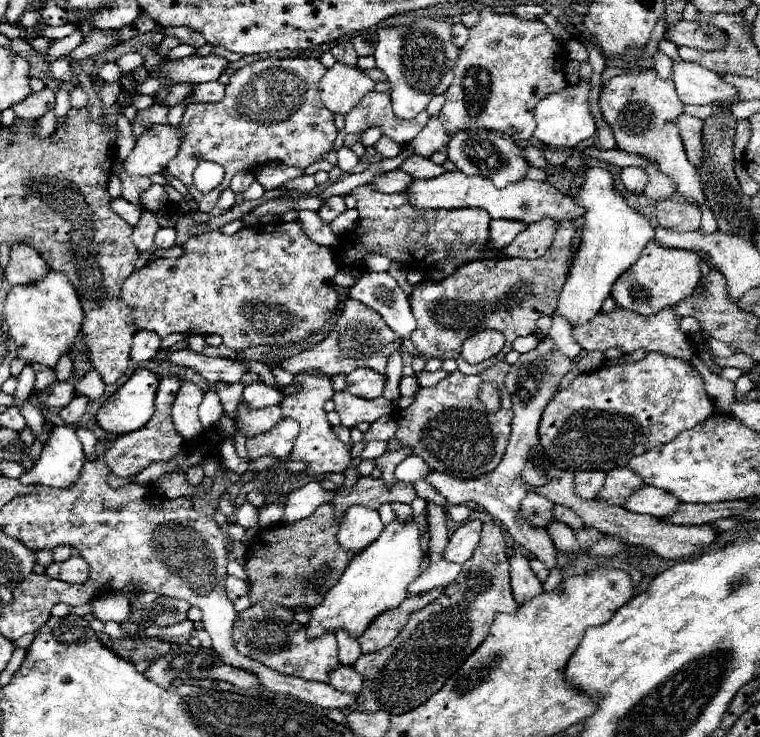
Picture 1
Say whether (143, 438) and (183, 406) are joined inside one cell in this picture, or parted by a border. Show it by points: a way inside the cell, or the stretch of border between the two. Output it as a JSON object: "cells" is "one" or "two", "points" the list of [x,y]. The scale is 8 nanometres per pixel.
{"cells":"two","points":[[181,383],[180,390],[176,393],[176,400],[171,408],[172,421],[176,431],[189,442],[198,442],[198,439],[206,435]]}

